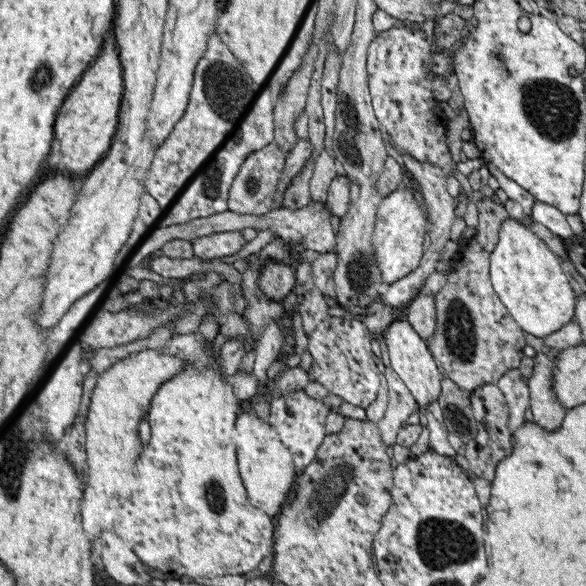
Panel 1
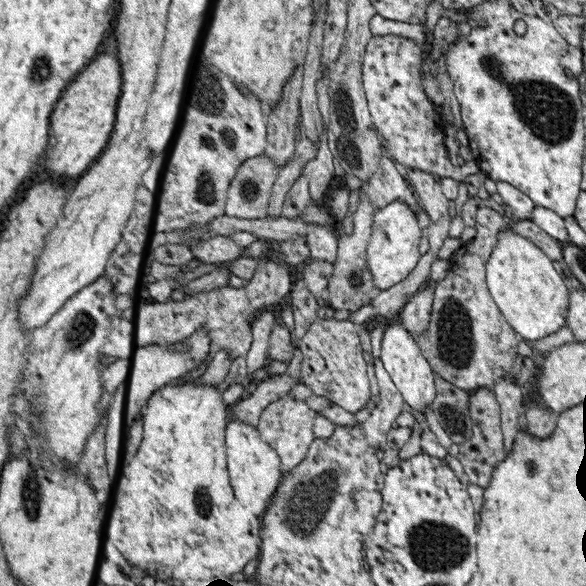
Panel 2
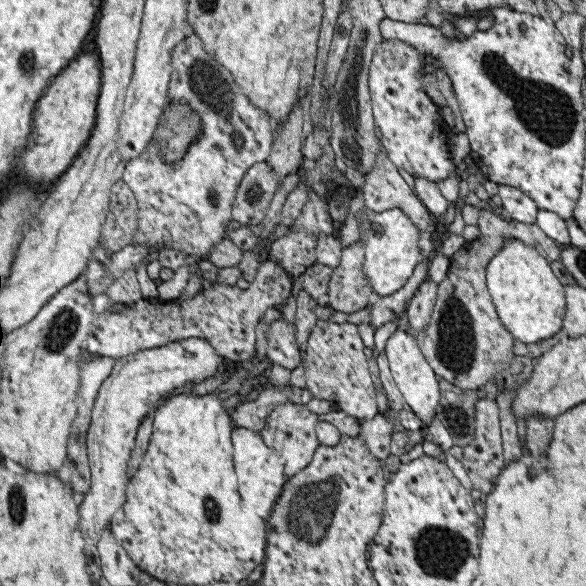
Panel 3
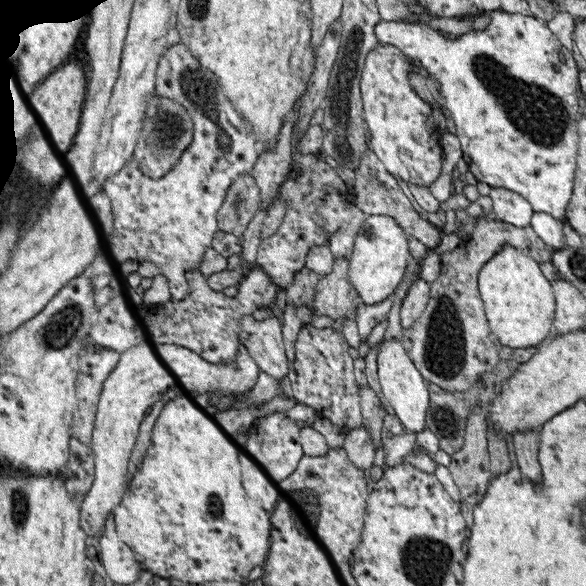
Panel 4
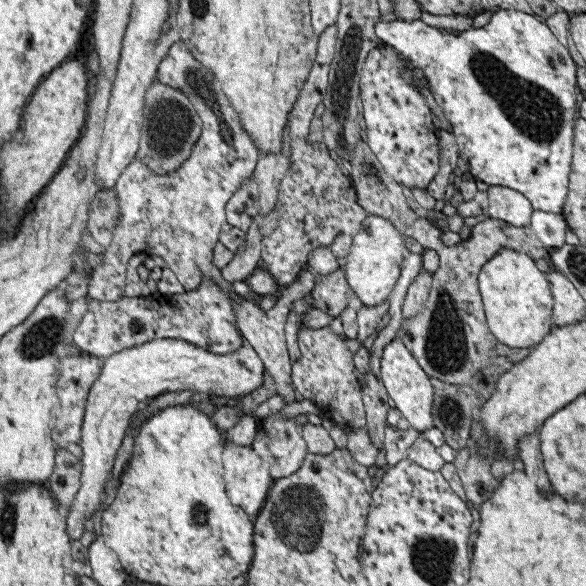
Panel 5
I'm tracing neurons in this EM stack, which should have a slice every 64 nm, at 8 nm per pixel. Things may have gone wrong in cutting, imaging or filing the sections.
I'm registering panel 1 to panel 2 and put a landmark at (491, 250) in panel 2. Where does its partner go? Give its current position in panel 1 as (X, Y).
(490, 247)

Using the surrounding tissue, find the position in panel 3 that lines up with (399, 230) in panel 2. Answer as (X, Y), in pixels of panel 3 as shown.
(404, 231)

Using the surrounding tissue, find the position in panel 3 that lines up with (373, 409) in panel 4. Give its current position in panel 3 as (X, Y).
(382, 404)

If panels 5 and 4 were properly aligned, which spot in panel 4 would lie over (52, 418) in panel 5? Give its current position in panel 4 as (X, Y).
(61, 412)

